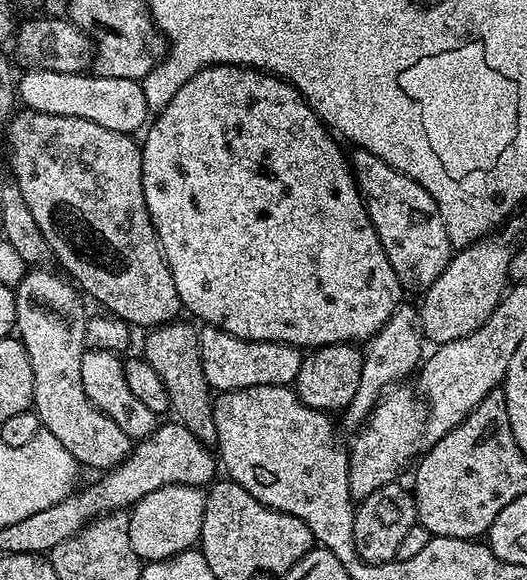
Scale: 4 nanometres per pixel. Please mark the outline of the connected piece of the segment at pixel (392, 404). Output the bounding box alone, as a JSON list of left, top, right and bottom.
[348,383,428,502]

